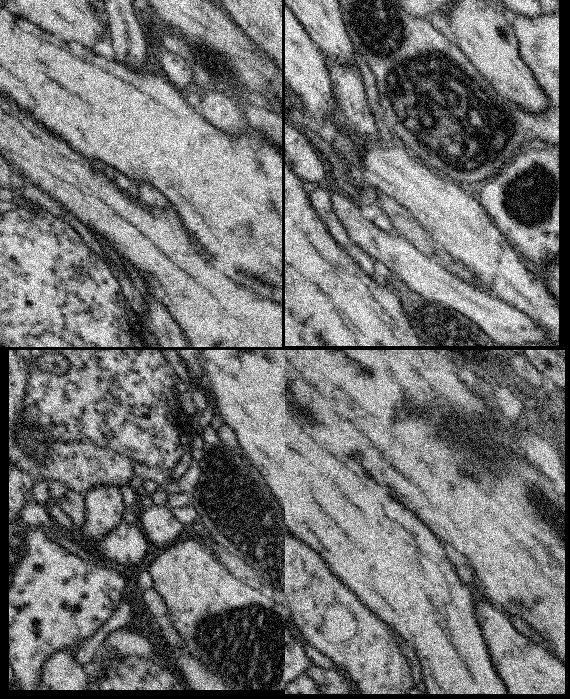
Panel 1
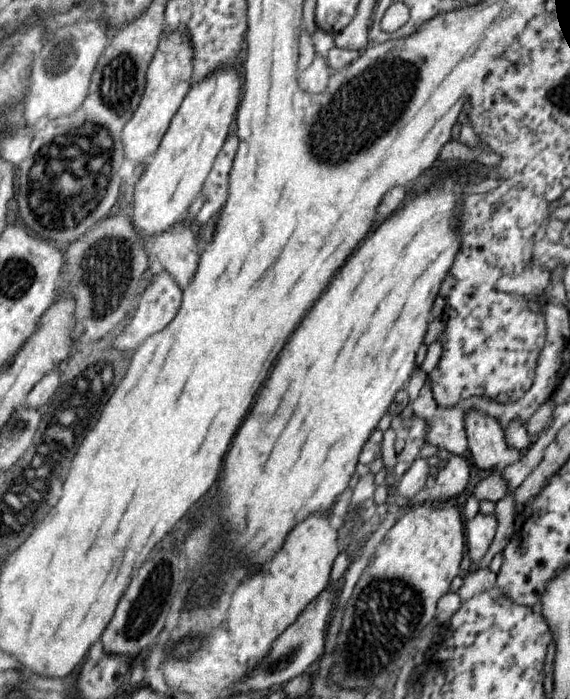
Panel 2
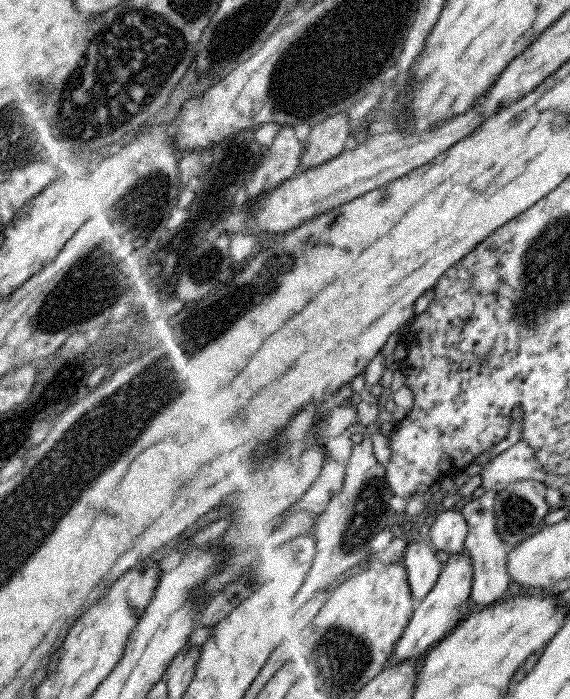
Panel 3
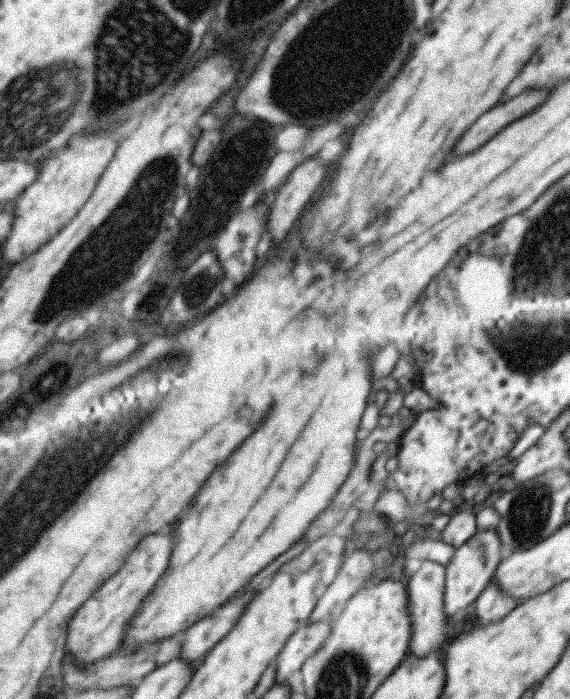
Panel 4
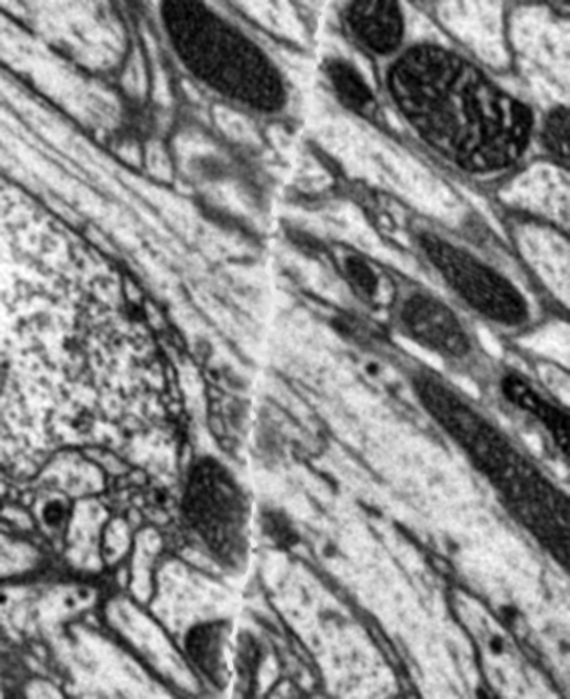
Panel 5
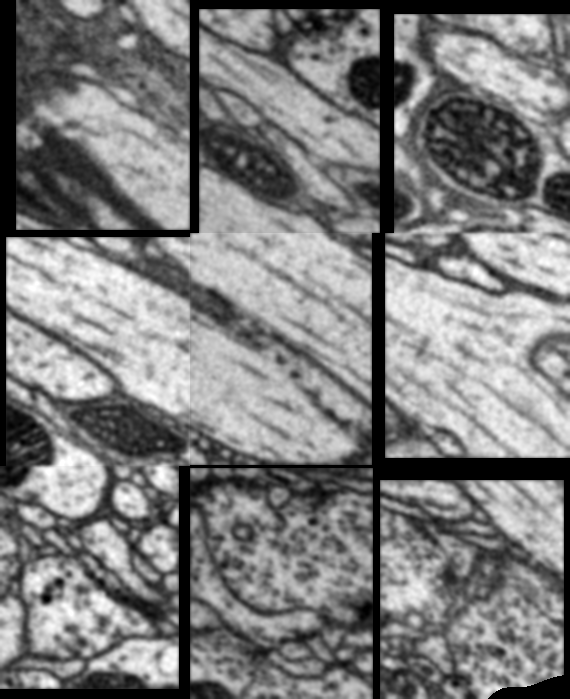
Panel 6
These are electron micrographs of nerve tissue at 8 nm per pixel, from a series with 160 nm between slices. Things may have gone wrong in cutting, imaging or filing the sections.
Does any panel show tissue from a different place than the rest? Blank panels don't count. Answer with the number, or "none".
none

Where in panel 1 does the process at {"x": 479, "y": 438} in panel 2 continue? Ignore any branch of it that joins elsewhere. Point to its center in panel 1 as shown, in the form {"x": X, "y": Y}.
{"x": 104, "y": 508}

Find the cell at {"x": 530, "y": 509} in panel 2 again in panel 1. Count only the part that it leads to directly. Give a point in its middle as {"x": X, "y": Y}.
{"x": 55, "y": 599}

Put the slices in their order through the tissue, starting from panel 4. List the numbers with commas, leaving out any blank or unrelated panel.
4, 3, 5, 1, 6, 2

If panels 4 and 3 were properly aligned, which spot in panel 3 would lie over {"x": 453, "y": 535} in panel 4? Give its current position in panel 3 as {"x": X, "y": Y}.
{"x": 443, "y": 530}

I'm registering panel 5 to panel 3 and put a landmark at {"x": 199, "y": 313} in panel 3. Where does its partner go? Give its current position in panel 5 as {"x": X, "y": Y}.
{"x": 365, "y": 326}

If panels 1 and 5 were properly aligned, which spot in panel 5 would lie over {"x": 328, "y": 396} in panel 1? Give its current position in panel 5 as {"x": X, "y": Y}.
{"x": 332, "y": 407}

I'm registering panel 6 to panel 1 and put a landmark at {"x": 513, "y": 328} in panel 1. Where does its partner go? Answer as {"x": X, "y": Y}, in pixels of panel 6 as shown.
{"x": 265, "y": 119}

